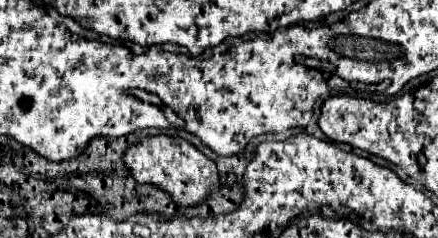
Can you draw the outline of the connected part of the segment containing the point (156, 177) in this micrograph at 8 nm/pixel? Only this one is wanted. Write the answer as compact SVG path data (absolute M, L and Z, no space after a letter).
M165 134L145 136L143 140L131 144L123 154L123 164L139 184L155 184L167 190L179 206L199 204L201 200L205 200L205 196L217 190L219 184L217 166L211 158L199 152L191 142L183 138L169 138Z

